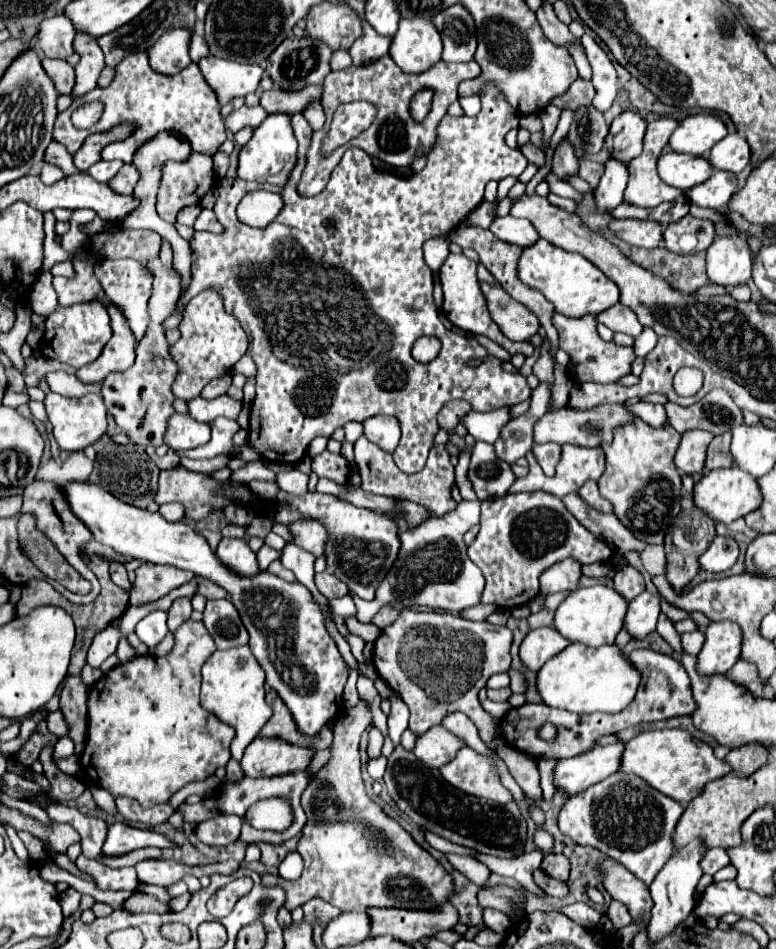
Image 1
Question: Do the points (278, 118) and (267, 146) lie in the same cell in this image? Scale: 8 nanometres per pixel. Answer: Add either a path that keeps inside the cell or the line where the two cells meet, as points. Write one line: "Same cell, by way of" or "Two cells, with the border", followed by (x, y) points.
Same cell, by way of (270, 132)

